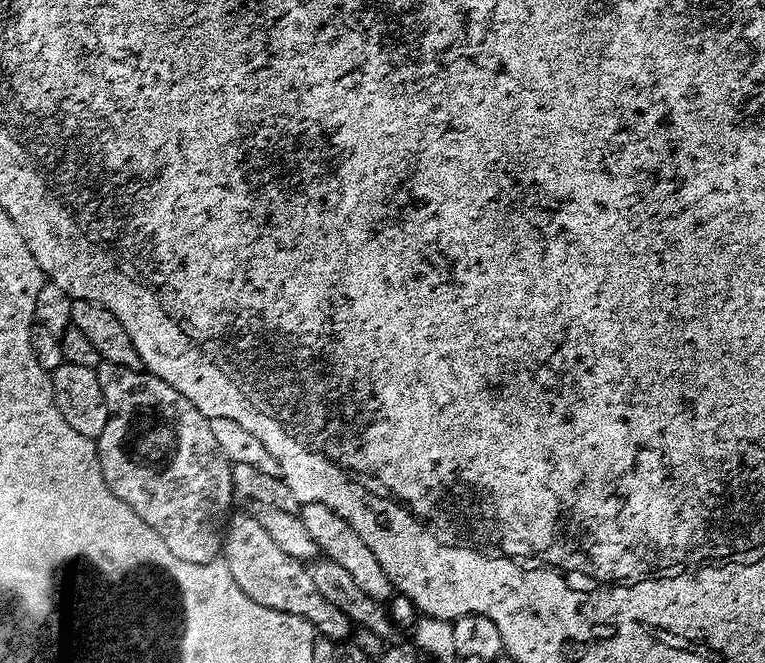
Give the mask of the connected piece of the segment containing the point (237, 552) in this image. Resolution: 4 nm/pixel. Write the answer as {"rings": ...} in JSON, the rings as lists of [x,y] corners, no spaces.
{"rings":[[[253,515],[234,516],[227,521],[222,539],[228,544],[228,564],[232,564],[232,576],[240,580],[240,588],[244,588],[244,592],[252,592],[256,600],[264,600],[266,608],[273,608],[278,612],[296,610],[296,616],[298,616],[298,610],[300,615],[306,614],[308,596],[306,596],[306,602],[296,600],[294,588],[298,584],[296,580],[292,580],[292,576],[302,576],[300,572],[305,565],[301,561],[282,554],[282,550],[278,550],[278,545],[270,542],[270,534],[262,530],[262,526]]]}

